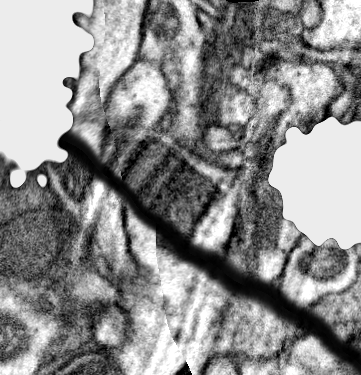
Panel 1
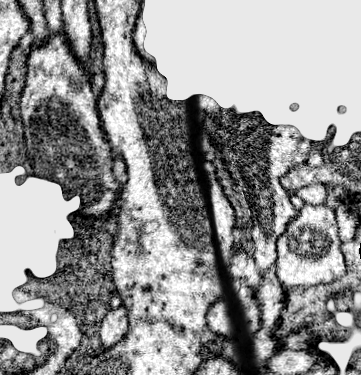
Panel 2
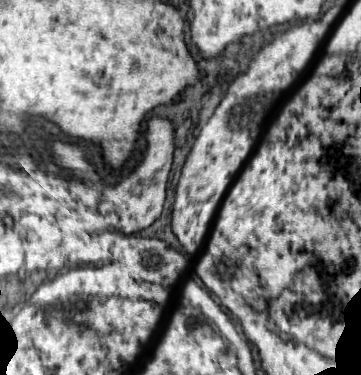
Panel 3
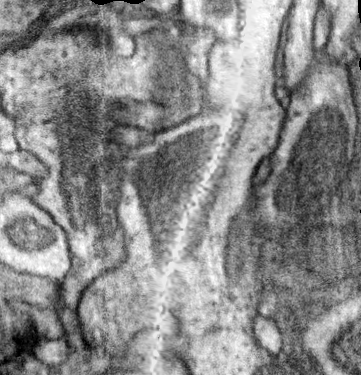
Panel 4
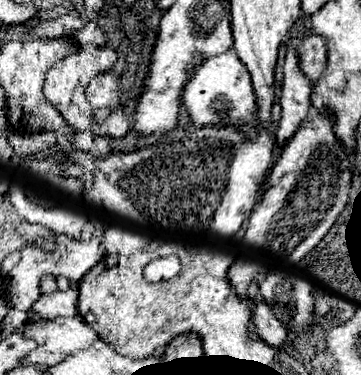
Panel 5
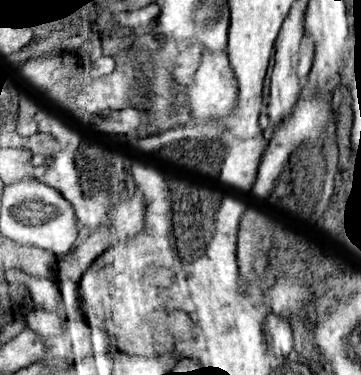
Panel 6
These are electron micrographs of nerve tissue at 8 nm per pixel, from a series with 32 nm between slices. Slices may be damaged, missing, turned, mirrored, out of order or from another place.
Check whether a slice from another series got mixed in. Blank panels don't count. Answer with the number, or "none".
3

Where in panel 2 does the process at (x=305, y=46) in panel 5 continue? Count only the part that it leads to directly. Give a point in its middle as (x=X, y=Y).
(x=51, y=1)

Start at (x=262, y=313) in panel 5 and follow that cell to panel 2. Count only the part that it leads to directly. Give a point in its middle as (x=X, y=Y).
(x=113, y=328)

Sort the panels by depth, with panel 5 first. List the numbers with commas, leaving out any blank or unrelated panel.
5, 1, 6, 4, 2

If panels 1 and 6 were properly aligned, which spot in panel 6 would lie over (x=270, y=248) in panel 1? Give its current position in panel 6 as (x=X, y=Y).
(x=90, y=192)

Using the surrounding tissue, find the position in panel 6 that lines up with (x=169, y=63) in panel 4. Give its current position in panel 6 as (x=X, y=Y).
(x=151, y=75)

